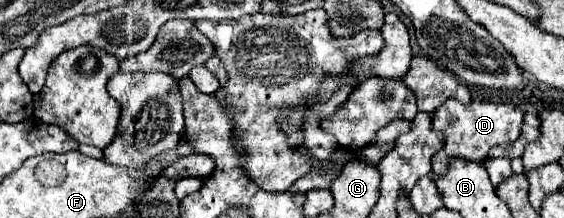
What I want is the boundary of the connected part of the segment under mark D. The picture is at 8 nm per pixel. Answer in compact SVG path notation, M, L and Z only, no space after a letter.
M449 99L439 107L431 117L431 127L437 131L445 145L439 153L433 155L433 173L443 175L451 159L465 159L483 163L489 157L489 149L495 145L507 145L519 139L521 135L523 113L513 105L493 105L493 103L479 103L473 101L471 107L459 103L457 99Z

